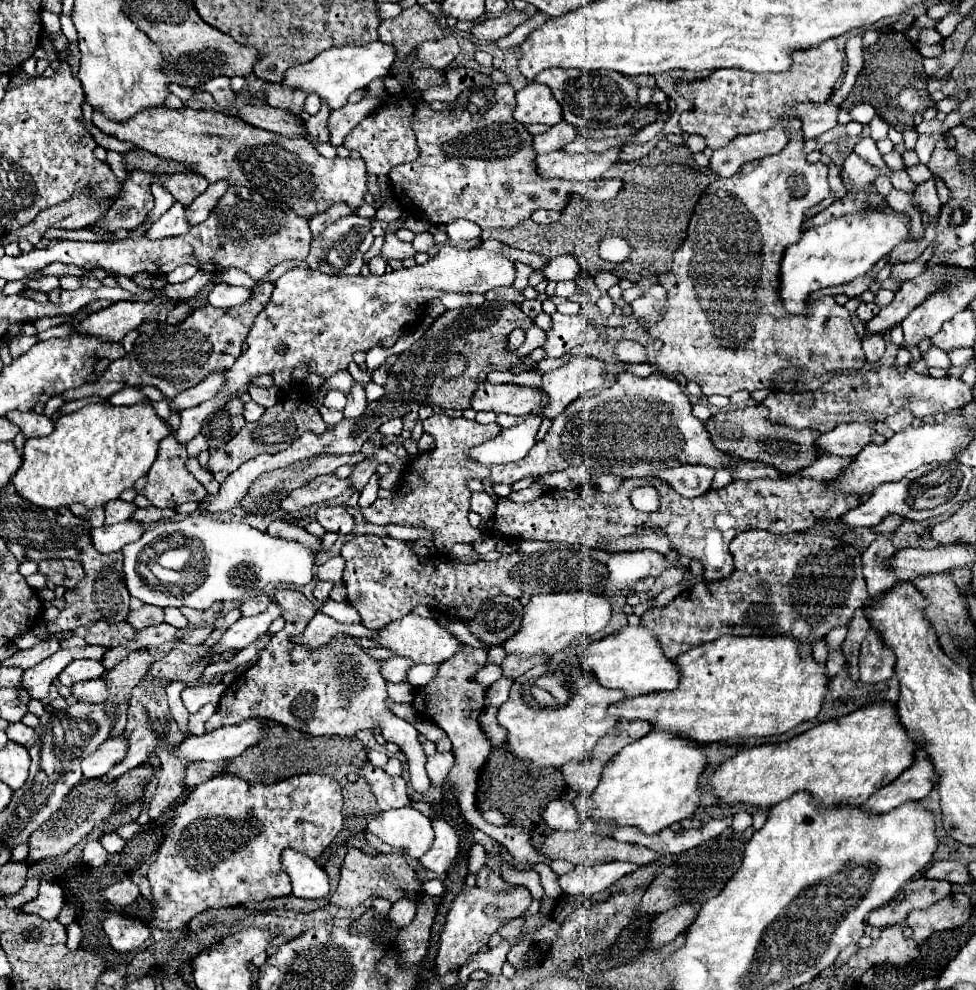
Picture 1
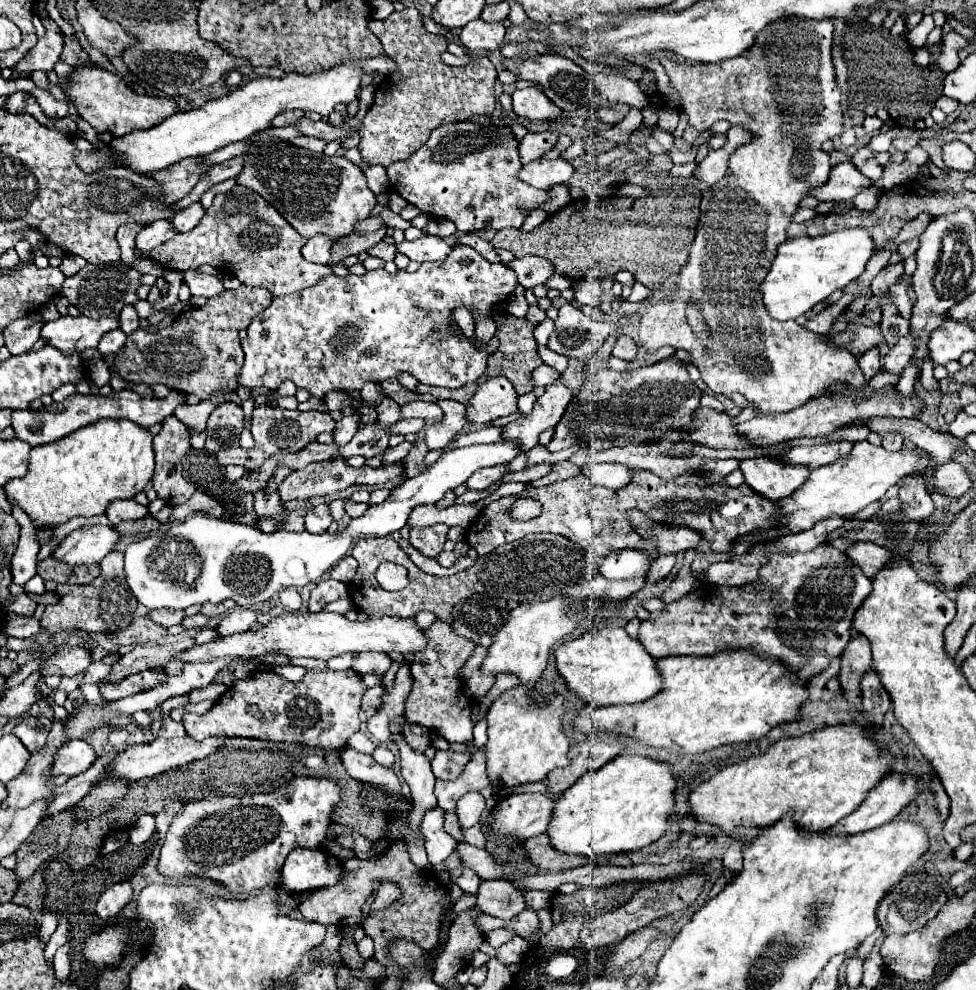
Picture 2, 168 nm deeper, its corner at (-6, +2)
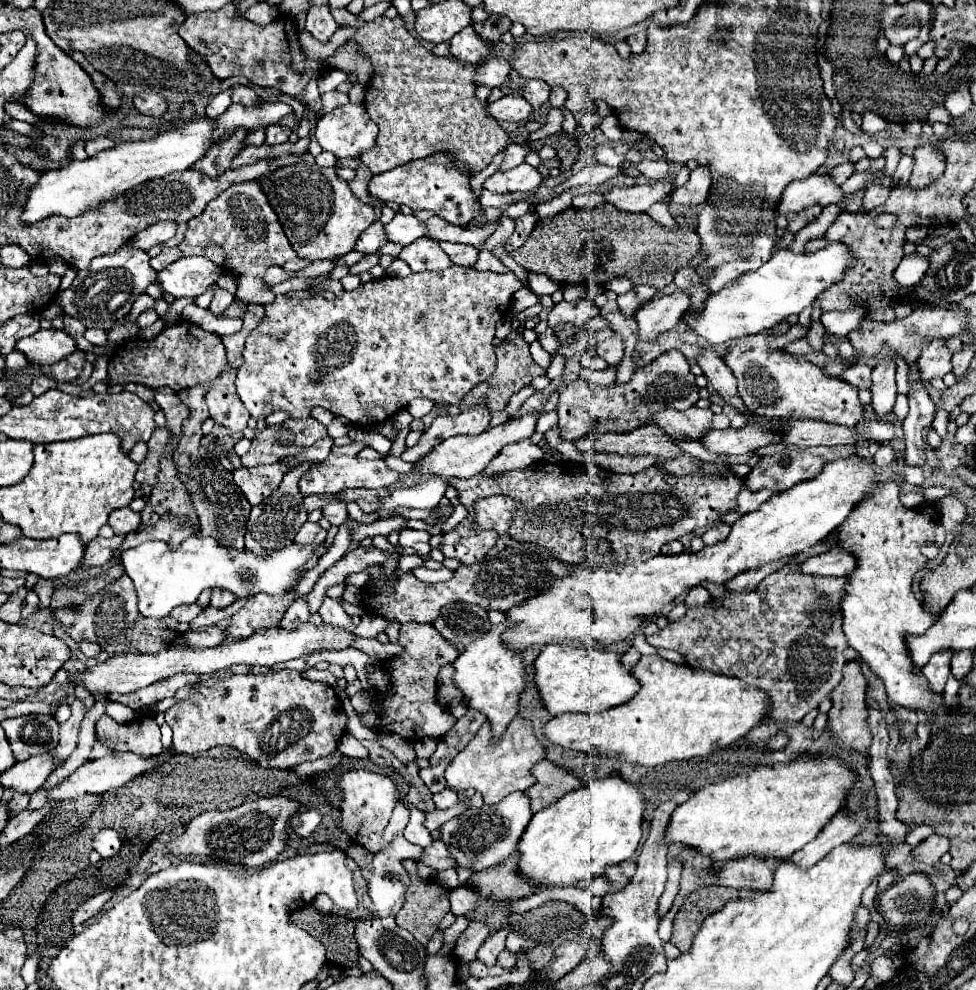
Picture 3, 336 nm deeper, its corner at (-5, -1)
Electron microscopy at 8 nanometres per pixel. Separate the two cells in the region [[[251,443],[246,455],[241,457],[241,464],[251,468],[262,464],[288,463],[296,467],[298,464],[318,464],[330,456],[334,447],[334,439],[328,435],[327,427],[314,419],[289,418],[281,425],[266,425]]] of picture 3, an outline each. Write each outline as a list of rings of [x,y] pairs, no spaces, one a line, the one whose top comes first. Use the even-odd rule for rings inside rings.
[[[312,416],[289,418],[281,425],[266,426],[257,433],[246,455],[241,457],[243,466],[251,468],[280,463],[287,457],[295,457],[295,454],[328,435],[327,427]]]
[[[327,435],[323,439],[316,441],[311,447],[303,449],[301,453],[295,454],[295,457],[287,457],[282,460],[284,463],[288,463],[291,466],[296,467],[298,464],[318,464],[325,461],[327,456],[330,456],[331,450],[334,447],[334,439]]]

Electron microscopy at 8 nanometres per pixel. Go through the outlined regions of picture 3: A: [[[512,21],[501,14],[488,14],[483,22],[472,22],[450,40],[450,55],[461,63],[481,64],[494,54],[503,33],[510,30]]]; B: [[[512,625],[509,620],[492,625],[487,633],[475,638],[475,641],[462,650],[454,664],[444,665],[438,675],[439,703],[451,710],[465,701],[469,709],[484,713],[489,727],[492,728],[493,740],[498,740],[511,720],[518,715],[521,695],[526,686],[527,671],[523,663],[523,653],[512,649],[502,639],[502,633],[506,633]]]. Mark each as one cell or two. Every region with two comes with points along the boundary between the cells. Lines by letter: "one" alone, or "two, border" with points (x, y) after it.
A: two, border (472, 25), (484, 39), (495, 46)
B: two, border (454, 664), (453, 682), (464, 700)

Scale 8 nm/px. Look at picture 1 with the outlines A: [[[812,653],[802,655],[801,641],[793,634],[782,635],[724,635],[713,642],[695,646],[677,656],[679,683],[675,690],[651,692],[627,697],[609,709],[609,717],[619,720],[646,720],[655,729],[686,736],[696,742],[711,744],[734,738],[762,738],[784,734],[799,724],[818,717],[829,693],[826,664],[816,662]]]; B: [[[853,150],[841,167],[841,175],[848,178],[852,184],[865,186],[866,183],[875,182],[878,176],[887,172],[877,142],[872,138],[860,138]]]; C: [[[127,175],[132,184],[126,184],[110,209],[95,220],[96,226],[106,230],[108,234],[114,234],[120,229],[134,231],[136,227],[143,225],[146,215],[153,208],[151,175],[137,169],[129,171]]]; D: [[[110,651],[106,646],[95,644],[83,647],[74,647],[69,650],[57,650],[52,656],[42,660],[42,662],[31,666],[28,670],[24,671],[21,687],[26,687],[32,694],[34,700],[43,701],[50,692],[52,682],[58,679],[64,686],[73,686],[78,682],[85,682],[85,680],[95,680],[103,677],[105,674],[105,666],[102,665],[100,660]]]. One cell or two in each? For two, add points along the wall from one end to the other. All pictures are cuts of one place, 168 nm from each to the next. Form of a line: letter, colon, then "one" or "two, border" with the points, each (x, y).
A: one
B: two, border (853, 152), (875, 165), (882, 173)
C: one
D: two, border (99, 660), (94, 658), (74, 659), (60, 673), (58, 678)

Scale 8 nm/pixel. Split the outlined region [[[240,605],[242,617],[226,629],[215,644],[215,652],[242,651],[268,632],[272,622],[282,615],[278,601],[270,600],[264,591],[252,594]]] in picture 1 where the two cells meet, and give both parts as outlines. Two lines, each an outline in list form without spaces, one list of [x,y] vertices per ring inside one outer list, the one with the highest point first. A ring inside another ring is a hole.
[[[259,591],[259,593],[252,594],[247,597],[244,603],[241,603],[242,617],[252,616],[265,612],[266,608],[271,602],[270,598],[266,595],[264,591]]]
[[[274,599],[269,602],[265,612],[240,617],[226,629],[222,638],[215,644],[215,652],[242,651],[262,634],[268,632],[272,622],[281,615],[282,609]]]

